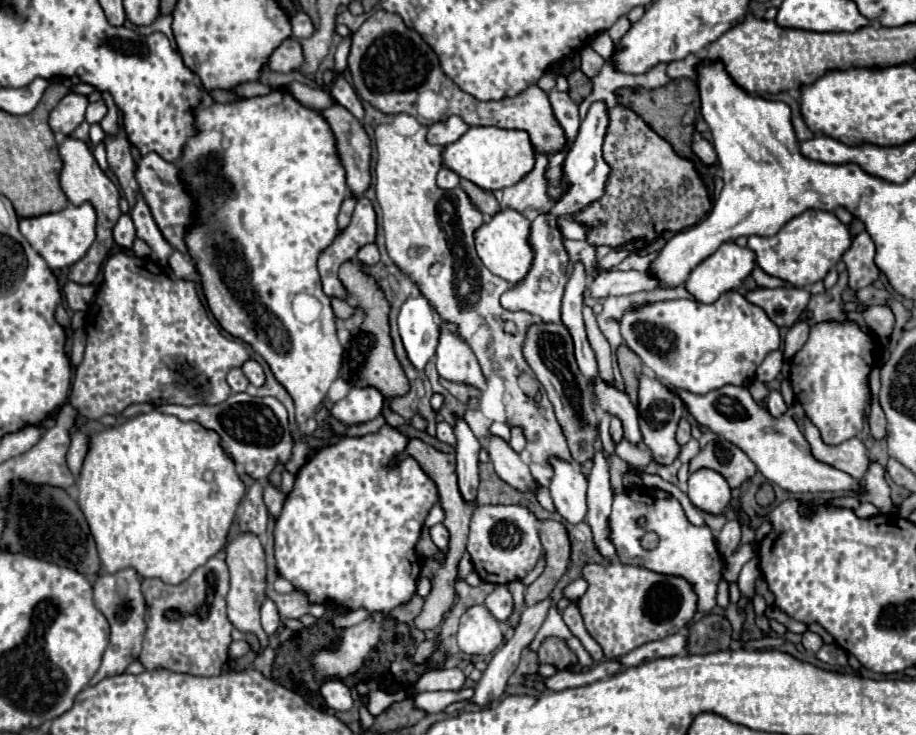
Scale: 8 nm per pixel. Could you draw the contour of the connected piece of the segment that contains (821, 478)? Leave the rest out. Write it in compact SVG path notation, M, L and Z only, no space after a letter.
M726 385L722 389L714 389L706 395L694 395L688 391L676 391L678 397L686 403L686 409L694 415L698 425L708 427L710 431L722 435L726 441L740 447L758 467L758 471L772 483L780 485L792 493L838 493L838 491L854 491L860 495L864 487L854 477L844 471L830 467L818 459L814 459L810 445L793 416L804 416L801 405L794 401L782 417L772 417L768 409L758 405L746 387Z

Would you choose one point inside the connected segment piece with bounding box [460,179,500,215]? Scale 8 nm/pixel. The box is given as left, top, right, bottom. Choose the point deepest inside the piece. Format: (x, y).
(486, 202)

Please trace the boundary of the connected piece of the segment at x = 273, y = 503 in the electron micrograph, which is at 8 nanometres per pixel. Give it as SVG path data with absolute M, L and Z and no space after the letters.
M266 481L266 485L264 485L264 503L266 503L268 511L274 515L274 519L280 515L284 499L286 499L286 495L280 489L276 489L270 481Z

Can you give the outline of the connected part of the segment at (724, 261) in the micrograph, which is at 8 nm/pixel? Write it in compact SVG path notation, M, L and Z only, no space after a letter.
M722 243L714 255L704 259L686 279L686 289L700 303L714 303L722 293L734 291L752 273L756 255L736 243Z

